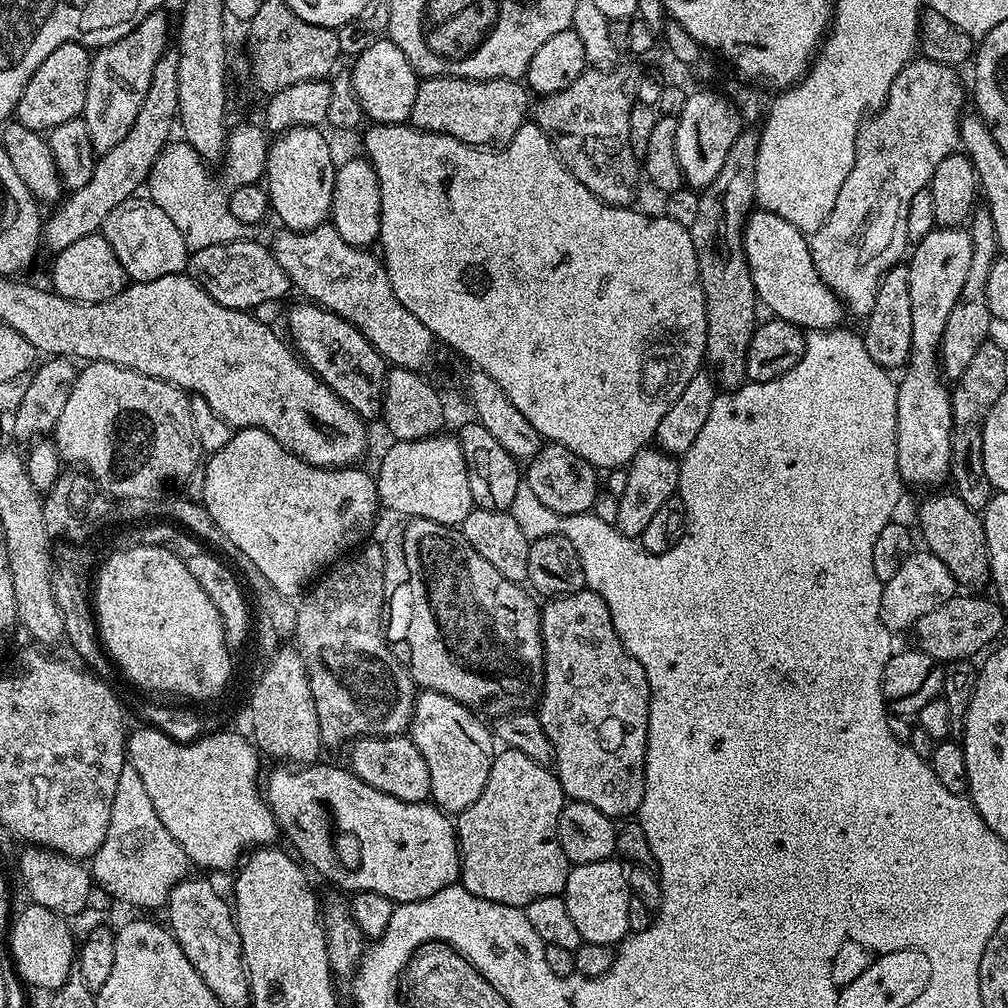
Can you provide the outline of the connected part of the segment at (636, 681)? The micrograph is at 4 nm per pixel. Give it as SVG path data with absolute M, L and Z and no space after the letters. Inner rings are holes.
M591 590L583 592L565 592L562 596L551 597L549 604L539 609L540 638L544 643L543 683L538 697L538 715L540 725L552 747L554 771L560 780L565 797L569 801L577 800L594 806L594 810L602 810L602 814L613 818L632 818L640 811L642 794L644 793L644 759L646 758L646 738L648 737L648 707L650 706L650 686L646 678L646 670L626 650L626 646L618 638L614 630L614 622L610 618L610 610L598 593Z

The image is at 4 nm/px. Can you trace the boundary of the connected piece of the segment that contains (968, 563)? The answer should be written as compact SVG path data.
M955 491L928 496L920 504L920 532L924 535L923 547L936 556L950 570L957 585L976 584L990 572L990 557L986 546L983 519L956 496Z

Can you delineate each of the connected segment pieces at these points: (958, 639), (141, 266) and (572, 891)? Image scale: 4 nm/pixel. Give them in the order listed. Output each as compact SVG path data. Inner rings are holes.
M952 596L942 606L930 610L914 625L919 651L930 654L938 662L966 660L976 655L1004 628L1006 613L995 599L984 596Z
M135 196L116 204L100 232L118 255L125 275L135 283L181 275L187 269L190 251L182 233L150 198Z
M610 859L575 865L569 871L562 895L566 910L570 910L570 919L574 926L578 926L583 943L598 942L616 946L629 935L628 915L632 893L628 890L628 874L623 863Z

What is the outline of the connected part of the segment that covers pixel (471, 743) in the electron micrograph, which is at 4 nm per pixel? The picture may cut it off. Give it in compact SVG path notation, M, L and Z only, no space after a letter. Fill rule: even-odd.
M424 690L415 697L410 739L414 746L418 746L422 758L426 758L426 770L430 770L431 799L445 813L459 814L466 810L466 806L482 794L482 786L486 786L486 778L490 778L490 766L498 744L493 729L489 725L487 728L483 722L471 708L449 696Z

